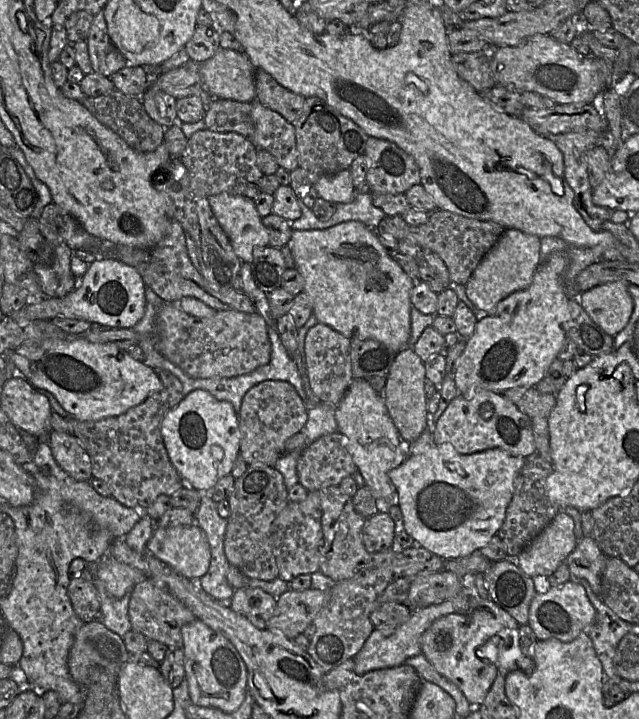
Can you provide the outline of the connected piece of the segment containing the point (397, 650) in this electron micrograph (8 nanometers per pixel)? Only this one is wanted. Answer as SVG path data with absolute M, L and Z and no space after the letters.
M468 586L456 596L442 603L412 609L408 620L396 626L374 628L359 652L353 657L353 670L357 675L370 671L399 666L406 659L421 654L421 637L438 618L452 613L466 613L469 610L470 593Z

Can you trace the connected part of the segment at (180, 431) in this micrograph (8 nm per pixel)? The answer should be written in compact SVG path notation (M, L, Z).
M201 389L194 390L170 410L161 424L161 435L169 459L186 484L202 494L208 492L226 475L231 474L235 461L240 454L241 433L239 419L232 404L220 401L209 392Z

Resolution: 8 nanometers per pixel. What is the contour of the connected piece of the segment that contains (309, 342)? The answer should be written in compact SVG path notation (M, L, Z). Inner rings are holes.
M317 323L305 337L305 362L312 392L323 404L337 405L349 388L353 378L350 355L351 338L330 326Z

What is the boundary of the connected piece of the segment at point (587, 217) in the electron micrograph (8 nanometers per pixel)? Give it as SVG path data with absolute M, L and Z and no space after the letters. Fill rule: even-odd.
M579 131L579 132L569 132L557 135L541 135L549 140L551 140L559 148L563 154L564 159L564 177L571 187L574 193L574 206L582 216L586 224L594 231L603 231L601 229L602 223L604 221L611 219L611 213L613 209L608 209L606 207L598 206L593 203L592 200L592 187L589 183L588 177L588 166L586 160L586 154L589 150L597 146L603 147L603 137L604 133L598 133L595 131Z

